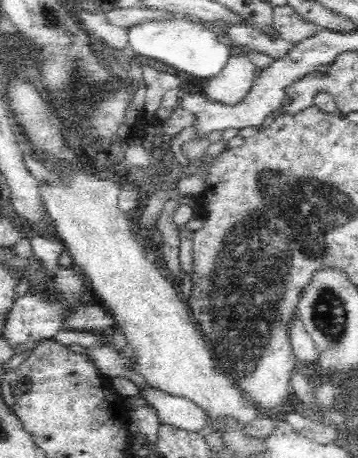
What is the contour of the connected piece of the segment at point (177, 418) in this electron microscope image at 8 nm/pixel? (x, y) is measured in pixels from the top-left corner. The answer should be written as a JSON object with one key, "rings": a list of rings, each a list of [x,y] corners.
{"rings":[[[148,386],[146,390],[141,389],[142,397],[154,407],[157,414],[160,424],[172,425],[176,428],[180,428],[186,431],[192,432],[203,432],[202,428],[202,412],[199,412],[199,409],[192,405],[188,400],[183,400],[182,398],[174,398],[172,396],[164,396],[158,390],[154,390]]]}

